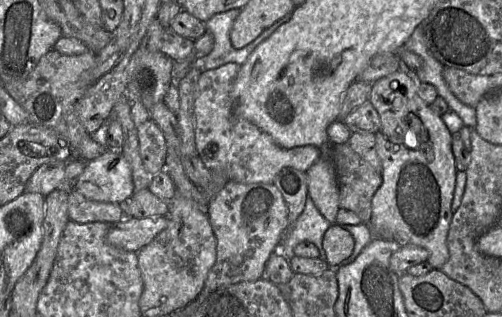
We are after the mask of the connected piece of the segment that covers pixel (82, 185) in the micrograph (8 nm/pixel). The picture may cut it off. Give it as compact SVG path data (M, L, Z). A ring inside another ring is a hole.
M107 150L86 163L74 190L89 200L122 204L135 192L130 165L120 151Z

